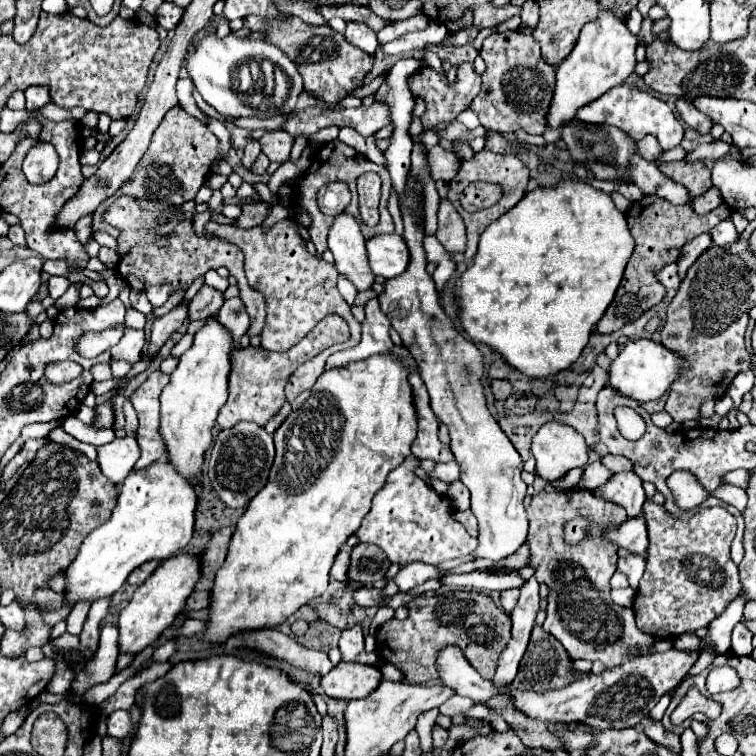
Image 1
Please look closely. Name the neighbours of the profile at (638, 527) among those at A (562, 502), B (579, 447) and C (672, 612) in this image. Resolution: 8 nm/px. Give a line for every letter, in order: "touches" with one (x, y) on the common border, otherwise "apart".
A: touches (611, 530)
B: apart
C: touches (648, 533)

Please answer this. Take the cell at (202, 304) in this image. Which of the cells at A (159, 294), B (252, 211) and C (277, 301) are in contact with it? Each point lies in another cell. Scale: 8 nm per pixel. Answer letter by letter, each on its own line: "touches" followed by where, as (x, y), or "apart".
A: apart
B: apart
C: apart

